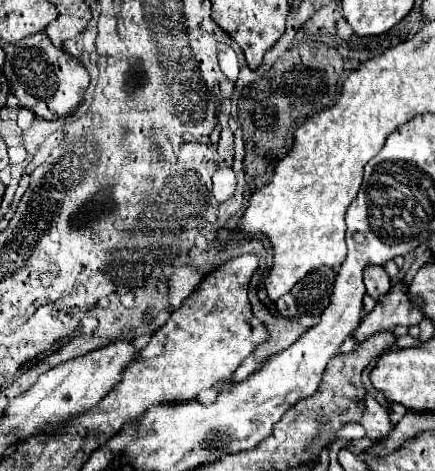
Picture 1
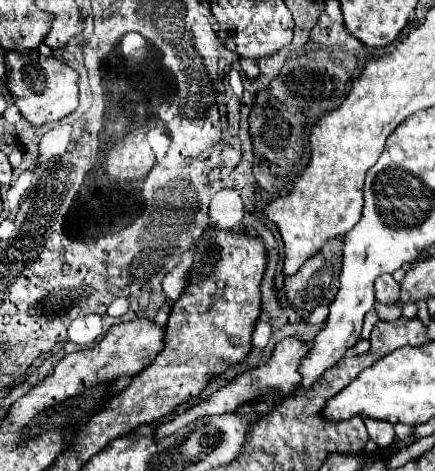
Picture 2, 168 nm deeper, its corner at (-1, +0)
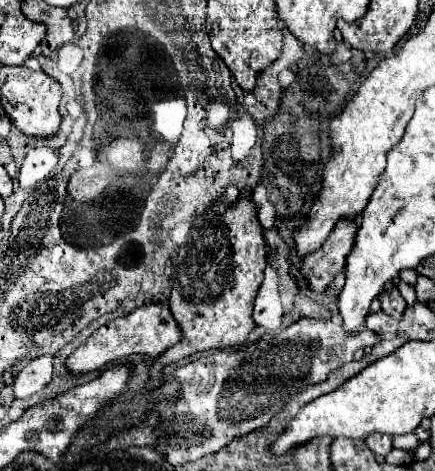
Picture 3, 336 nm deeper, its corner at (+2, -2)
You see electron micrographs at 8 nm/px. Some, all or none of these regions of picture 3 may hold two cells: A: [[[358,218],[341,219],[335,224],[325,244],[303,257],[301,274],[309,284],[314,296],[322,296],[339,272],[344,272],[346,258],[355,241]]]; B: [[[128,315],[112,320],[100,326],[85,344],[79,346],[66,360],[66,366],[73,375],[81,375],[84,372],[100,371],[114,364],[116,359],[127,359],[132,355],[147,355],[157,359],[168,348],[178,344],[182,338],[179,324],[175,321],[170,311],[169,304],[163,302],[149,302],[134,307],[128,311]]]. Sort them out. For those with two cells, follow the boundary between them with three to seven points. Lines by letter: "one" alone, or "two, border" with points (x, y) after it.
A: one
B: one

